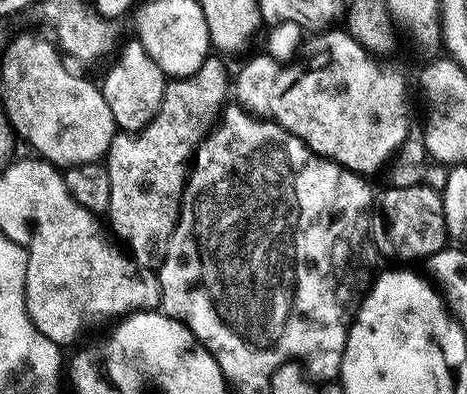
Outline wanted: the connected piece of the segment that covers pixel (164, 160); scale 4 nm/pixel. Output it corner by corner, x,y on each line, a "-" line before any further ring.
210,54
194,74
171,79
164,90
164,102
160,102
156,118
152,118
152,122
148,122
148,126
144,126
137,134
119,131
112,138
112,146
105,154
108,182
112,182
108,228
125,245
139,268
156,270
164,262
172,232
178,221
178,212
182,209
182,192
186,188
186,177
192,171
194,155
199,144
216,127
222,109
226,107
231,95
232,76
231,73
226,73
227,61
217,58
222,59

